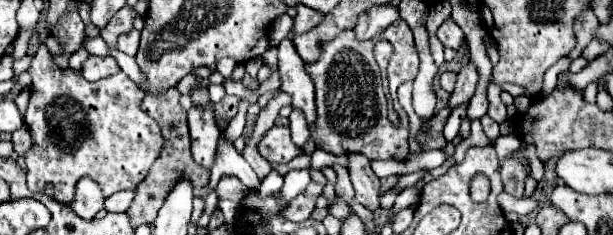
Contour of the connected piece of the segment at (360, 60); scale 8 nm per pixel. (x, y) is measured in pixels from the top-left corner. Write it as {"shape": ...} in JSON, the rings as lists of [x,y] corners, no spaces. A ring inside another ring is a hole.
{"shape":[[[344,30],[332,42],[322,44],[322,56],[314,64],[306,64],[308,74],[316,86],[316,106],[318,120],[314,130],[310,130],[312,140],[322,150],[344,152],[344,148],[332,148],[332,144],[362,144],[358,152],[368,158],[380,158],[380,148],[376,144],[388,144],[388,158],[406,160],[408,158],[409,121],[404,108],[396,102],[394,110],[400,118],[398,128],[386,116],[386,98],[382,92],[378,64],[372,56],[374,42],[360,42],[354,38],[352,30]]]}

